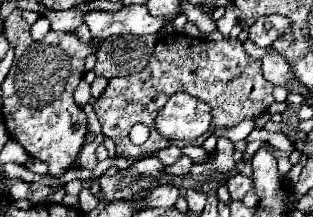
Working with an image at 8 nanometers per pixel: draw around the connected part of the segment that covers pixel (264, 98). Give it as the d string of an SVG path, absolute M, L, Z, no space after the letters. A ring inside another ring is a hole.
M185 34L163 36L159 38L145 70L129 78L111 78L103 94L93 104L103 134L109 136L117 146L117 156L137 160L171 146L171 140L157 136L155 116L171 94L183 90L215 110L213 128L201 136L201 140L205 140L217 128L233 128L243 120L257 120L275 102L271 94L273 84L261 74L261 60L249 56L239 38L223 38L213 42L207 38L189 38ZM137 122L147 124L151 130L149 140L141 146L135 146L129 140L129 130Z

